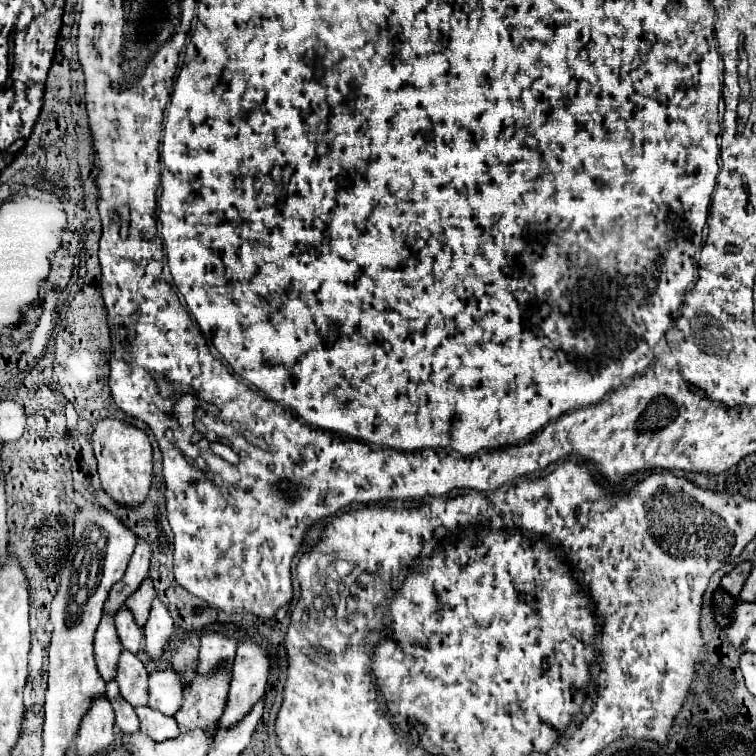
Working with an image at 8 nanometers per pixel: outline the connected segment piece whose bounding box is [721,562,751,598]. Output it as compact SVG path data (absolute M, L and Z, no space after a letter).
M741 562L741 564L737 564L729 574L725 574L725 576L721 578L721 588L723 588L725 592L729 592L733 598L737 598L739 592L741 592L741 588L743 588L743 582L745 582L747 576L749 576L749 572L751 572L751 562Z

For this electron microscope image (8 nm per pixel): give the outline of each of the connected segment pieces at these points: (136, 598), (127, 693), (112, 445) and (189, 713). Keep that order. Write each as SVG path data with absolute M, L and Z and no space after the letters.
M145 578L141 582L141 586L127 598L125 606L133 612L135 620L139 626L145 626L147 616L149 616L149 608L151 608L151 600L155 596L155 588L153 588L153 580Z
M123 650L117 664L117 684L121 690L121 696L131 706L145 706L147 704L147 670L143 662L133 654Z
M103 418L95 424L93 448L99 464L103 490L119 504L125 506L141 504L149 492L151 470L153 470L153 456L151 456L151 444L147 432L115 418Z
M221 666L213 668L205 676L197 676L191 680L191 692L185 694L175 720L181 732L189 732L193 728L213 728L223 714L227 704L231 684L231 668Z

